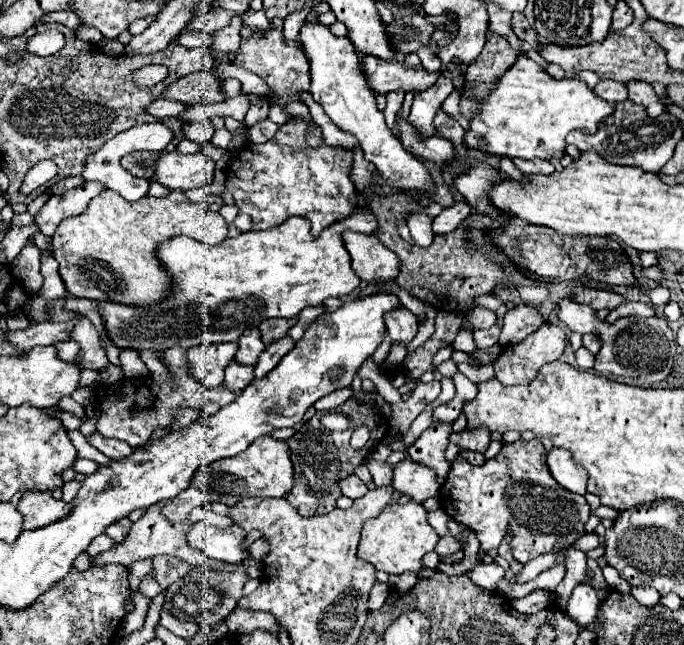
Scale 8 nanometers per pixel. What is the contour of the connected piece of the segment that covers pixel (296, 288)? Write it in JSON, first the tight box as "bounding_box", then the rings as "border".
{"bounding_box":[102,216,360,350],"border":[[[292,216],[270,230],[250,230],[240,236],[228,238],[218,246],[206,246],[188,236],[168,240],[158,248],[158,258],[174,278],[174,294],[152,308],[132,308],[124,304],[102,304],[102,318],[114,346],[134,350],[168,350],[180,346],[184,350],[200,344],[238,342],[246,328],[258,326],[266,318],[296,318],[306,306],[320,306],[326,298],[342,298],[360,286],[360,278],[350,268],[350,254],[344,248],[342,232],[338,226],[328,226],[318,238],[310,234],[310,222],[304,216]]]}

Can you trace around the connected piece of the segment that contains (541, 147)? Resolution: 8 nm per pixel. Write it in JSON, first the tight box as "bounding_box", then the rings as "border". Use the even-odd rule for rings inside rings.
{"bounding_box":[464,58,614,158],"border":[[[520,58],[486,98],[482,112],[470,122],[470,132],[466,132],[464,142],[468,148],[480,148],[510,158],[562,158],[566,154],[568,132],[582,130],[594,134],[612,112],[614,106],[588,88],[586,82],[552,78],[534,60]],[[482,138],[486,140],[486,146],[482,144]]]}

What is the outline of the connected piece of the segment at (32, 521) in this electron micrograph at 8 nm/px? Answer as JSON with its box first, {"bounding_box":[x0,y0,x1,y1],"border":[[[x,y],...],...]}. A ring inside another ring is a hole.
{"bounding_box":[18,492,72,530],"border":[[[26,492],[18,510],[24,516],[24,530],[36,530],[66,518],[72,512],[72,504],[52,498],[50,492]]]}

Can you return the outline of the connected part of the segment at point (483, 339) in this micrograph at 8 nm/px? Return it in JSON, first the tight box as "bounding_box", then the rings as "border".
{"bounding_box":[474,328,500,350],"border":[[[488,328],[488,330],[474,330],[474,342],[476,342],[476,346],[480,350],[498,344],[498,336],[500,334],[492,334],[492,328]]]}

